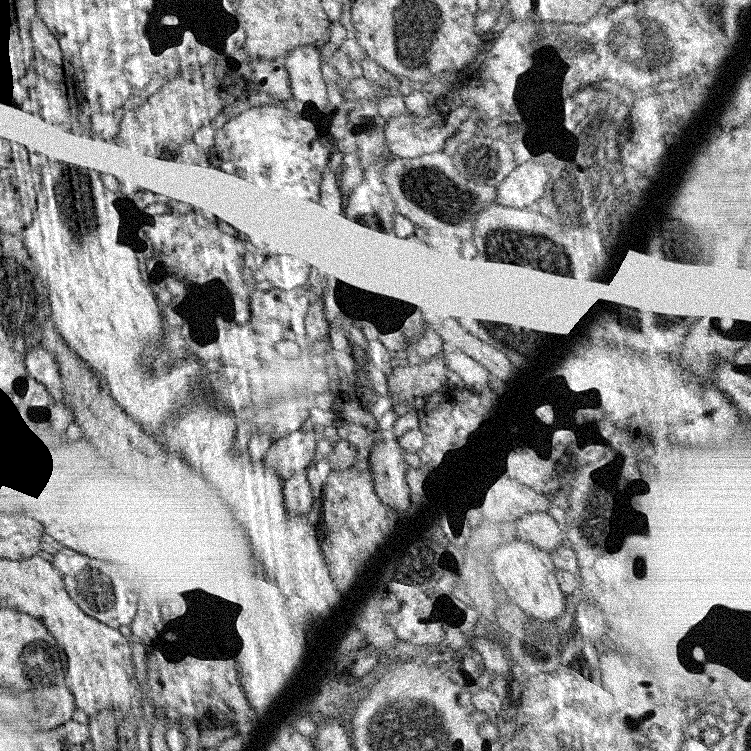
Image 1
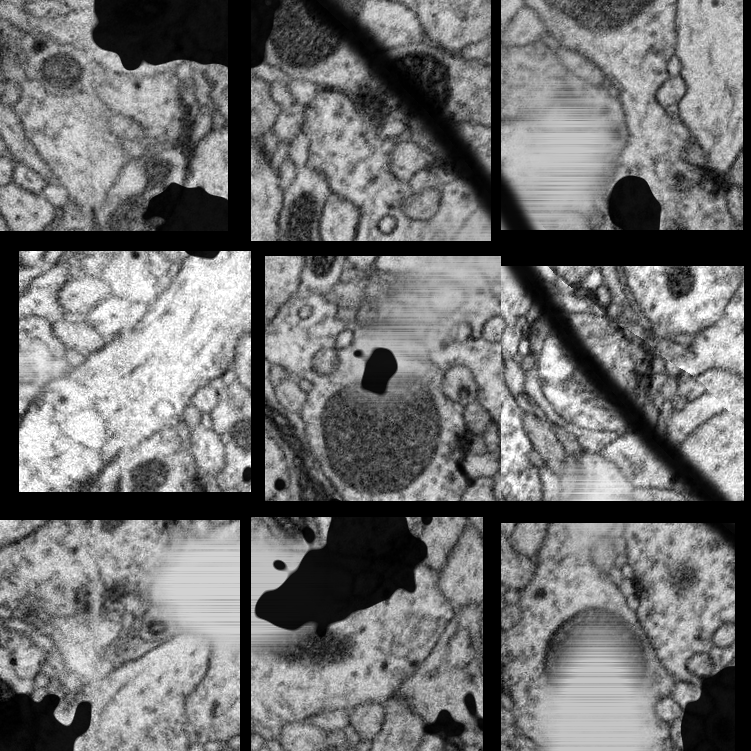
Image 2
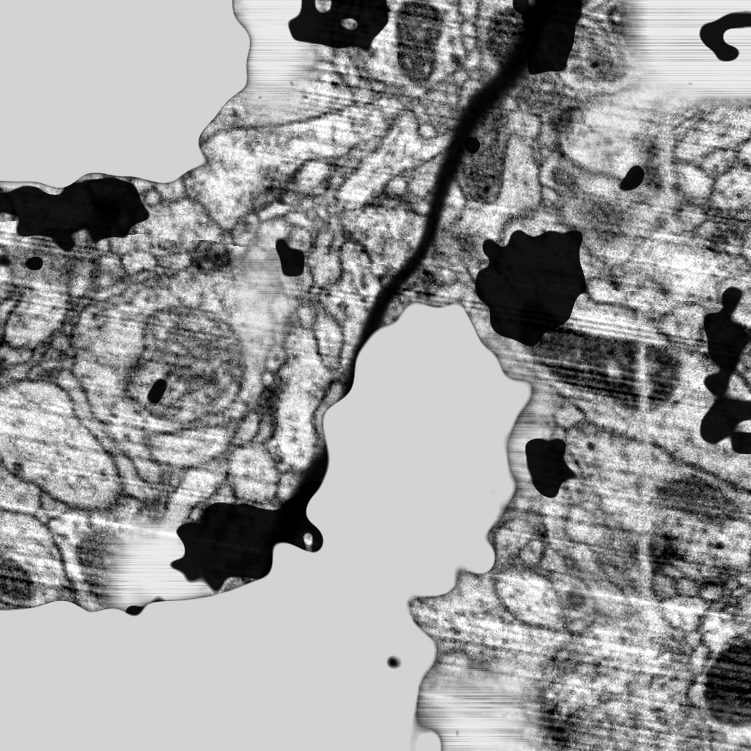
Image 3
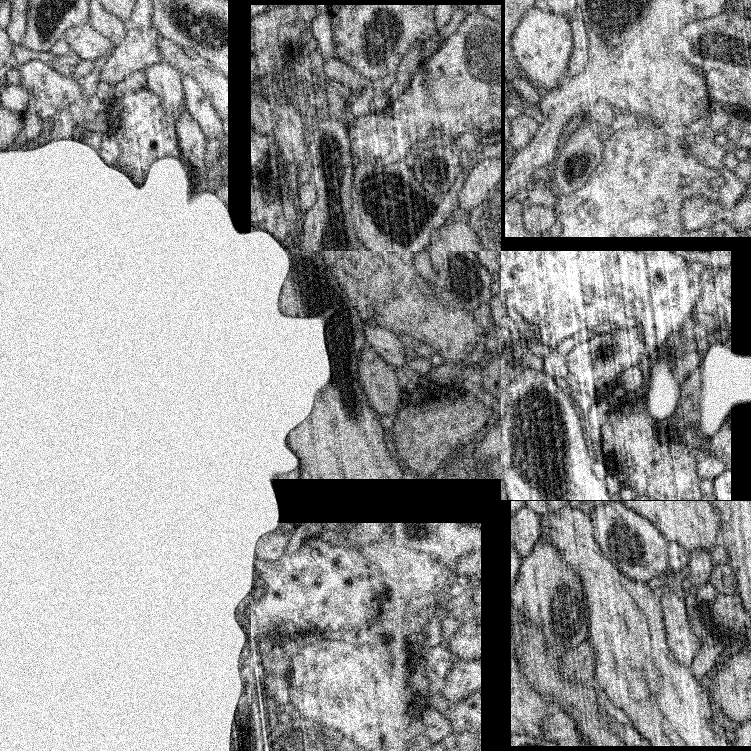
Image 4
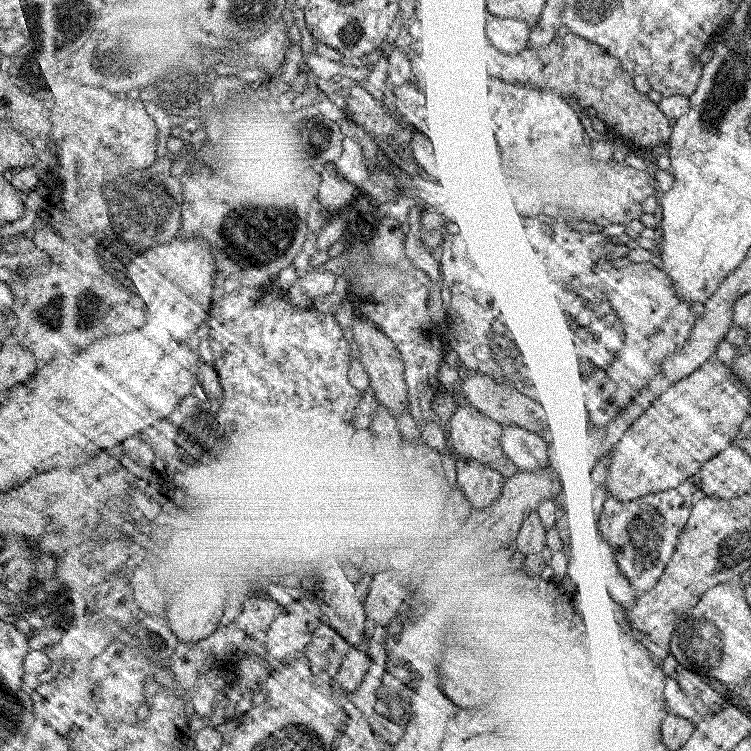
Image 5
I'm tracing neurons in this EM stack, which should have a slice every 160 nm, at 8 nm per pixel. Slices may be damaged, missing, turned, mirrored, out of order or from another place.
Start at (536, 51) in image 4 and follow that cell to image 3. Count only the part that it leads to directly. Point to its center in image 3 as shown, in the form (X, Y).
(528, 598)

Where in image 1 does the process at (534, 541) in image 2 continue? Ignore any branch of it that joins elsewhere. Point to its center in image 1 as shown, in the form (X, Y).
(289, 455)

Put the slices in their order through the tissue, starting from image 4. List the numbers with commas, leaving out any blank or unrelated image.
4, 1, 5, 3, 2

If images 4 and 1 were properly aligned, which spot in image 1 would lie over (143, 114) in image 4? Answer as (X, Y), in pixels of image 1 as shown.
(462, 413)

